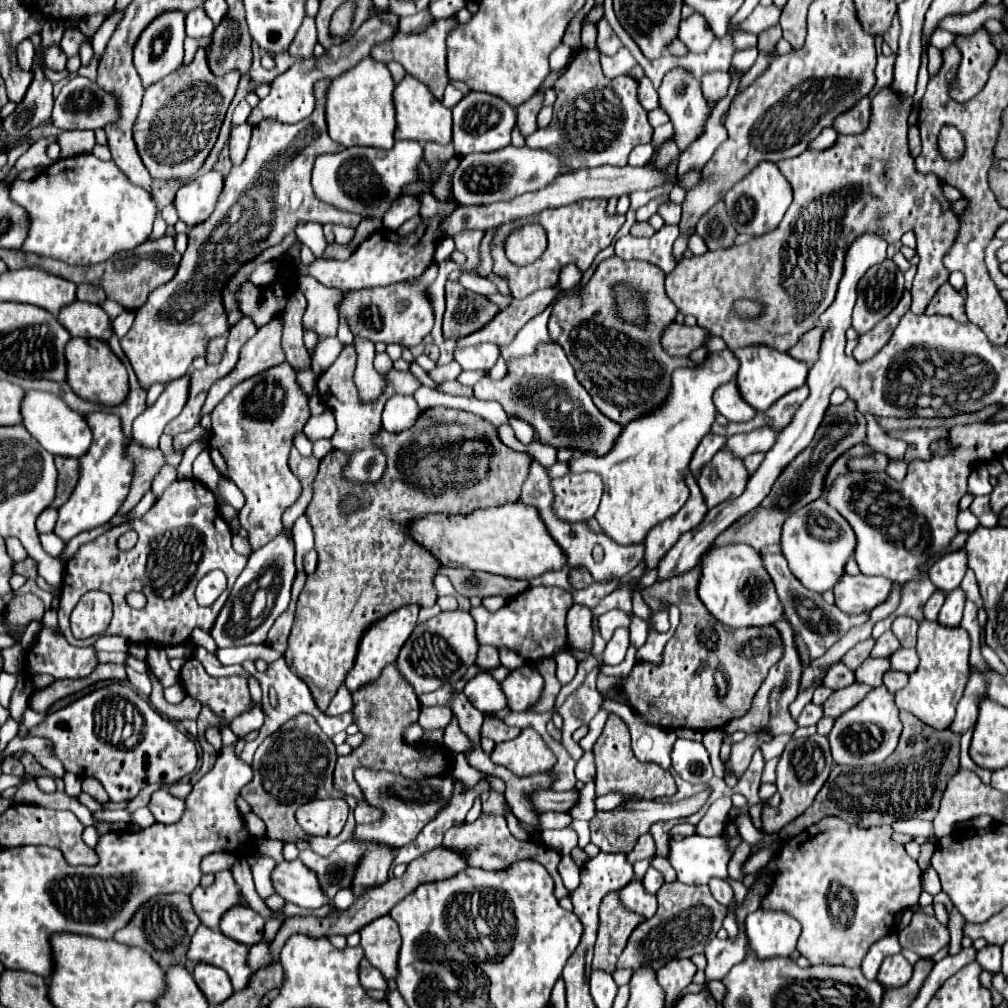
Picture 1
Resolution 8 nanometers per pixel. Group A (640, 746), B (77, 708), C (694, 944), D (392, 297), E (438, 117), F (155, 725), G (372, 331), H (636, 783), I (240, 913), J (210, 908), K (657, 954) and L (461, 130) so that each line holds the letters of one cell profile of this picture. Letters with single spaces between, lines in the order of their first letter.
A
B F
C K
D G
E
H
I
J
L

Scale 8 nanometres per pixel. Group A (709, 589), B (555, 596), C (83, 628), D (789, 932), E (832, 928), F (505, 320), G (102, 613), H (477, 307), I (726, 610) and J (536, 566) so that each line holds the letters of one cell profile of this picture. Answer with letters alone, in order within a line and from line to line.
A I
B
C G
D
E
F
H
J

